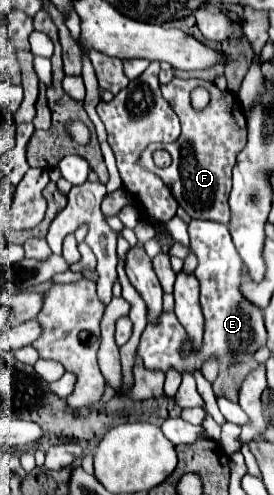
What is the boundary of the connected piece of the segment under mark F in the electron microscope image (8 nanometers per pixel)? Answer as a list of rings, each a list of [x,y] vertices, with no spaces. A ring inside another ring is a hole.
[[[173,78],[169,84],[161,86],[163,98],[171,104],[175,114],[181,122],[181,136],[177,142],[171,144],[149,144],[143,152],[139,162],[157,174],[177,198],[177,204],[191,216],[201,220],[213,220],[227,224],[229,222],[229,192],[231,192],[231,170],[235,166],[237,154],[245,148],[247,142],[247,126],[245,114],[239,98],[229,90],[219,90],[209,80],[199,78]],[[195,86],[205,86],[211,92],[211,102],[205,110],[193,110],[189,94]],[[163,148],[171,154],[173,164],[169,168],[157,168],[153,164],[151,154]]]

